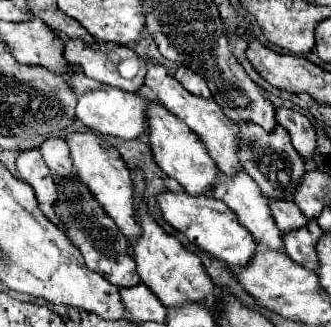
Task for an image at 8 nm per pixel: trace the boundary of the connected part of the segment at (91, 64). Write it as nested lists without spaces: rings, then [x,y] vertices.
[[[63,39],[63,43],[65,43],[65,57],[67,57],[67,61],[73,63],[73,65],[79,65],[83,69],[83,73],[87,73],[87,77],[91,77],[95,81],[101,81],[105,85],[111,85],[111,87],[119,87],[119,89],[129,91],[129,93],[137,93],[143,87],[143,83],[145,83],[145,67],[143,65],[141,65],[141,71],[133,79],[125,79],[119,73],[119,63],[123,61],[121,49],[127,49],[127,47],[111,45],[111,43],[87,45],[87,43],[79,41],[79,39]]]

